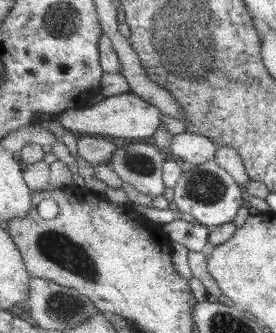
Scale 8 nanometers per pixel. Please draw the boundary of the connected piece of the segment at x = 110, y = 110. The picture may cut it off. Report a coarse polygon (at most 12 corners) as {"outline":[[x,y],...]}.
{"outline":[[132,92],[57,118],[72,133],[152,137],[162,111]]}

